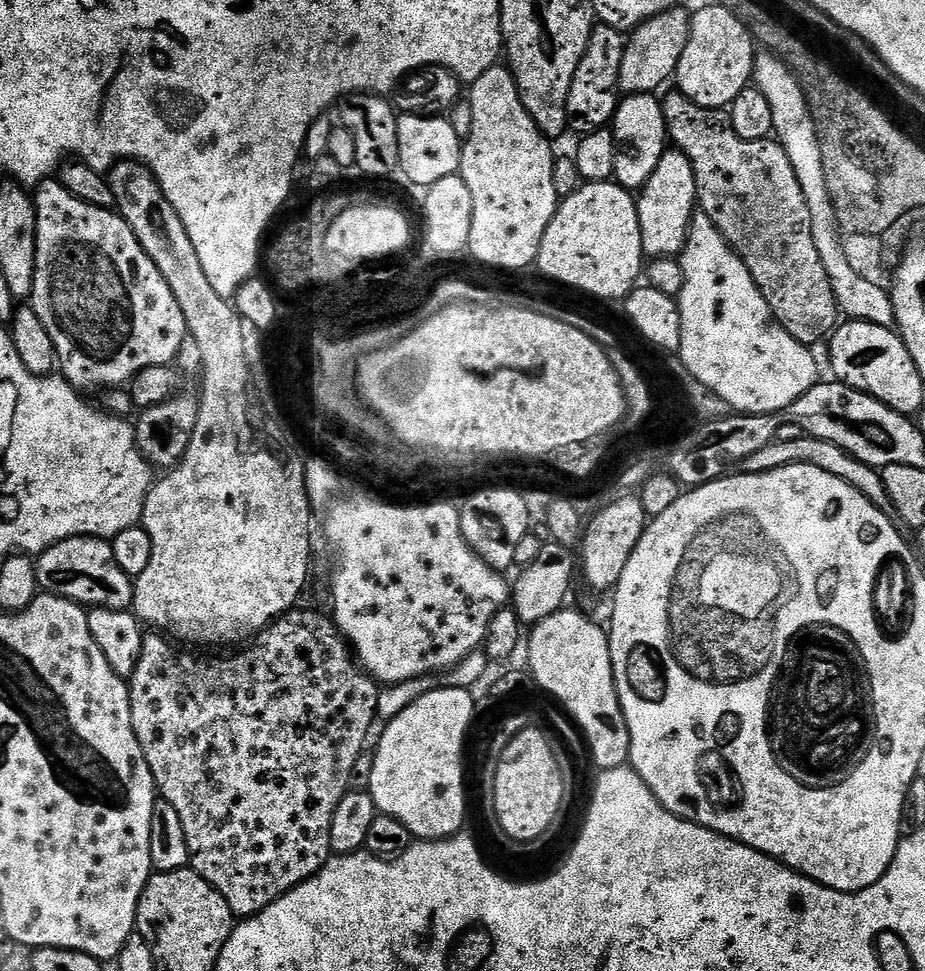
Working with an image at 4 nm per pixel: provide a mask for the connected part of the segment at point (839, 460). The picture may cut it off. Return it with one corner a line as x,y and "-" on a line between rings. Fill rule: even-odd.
804,434
800,438
790,438
790,442
771,440
766,446
762,446
762,450
754,450
754,454
750,454
750,458
744,460
742,468
743,471
750,474
762,474
791,464
818,466
818,470
826,470
826,474
834,474
834,478
842,478
842,482
854,486
854,490
858,490
871,504
878,506
878,510
887,513
892,512
890,494
886,494
886,486
882,482
879,471
865,464
865,462
860,462
858,458
852,456
842,446
823,441
822,438

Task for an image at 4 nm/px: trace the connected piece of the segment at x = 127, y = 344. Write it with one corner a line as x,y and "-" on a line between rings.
45,178
35,185
34,203
36,206
36,249
34,250
34,278
32,295
30,297
30,307
38,318
42,318
42,326
46,326
46,331
50,334
50,342
54,342
54,350
58,361
59,371
65,380
77,390
84,388
114,388
127,385
135,378
139,372
146,370
150,366
159,364
171,365
172,359
180,352
184,340
189,339
186,318
182,314
182,306
178,306
178,298
174,298
174,290
166,286
166,278
158,274
158,266
154,266
152,259
138,246
138,240
134,236
134,231
120,216
120,214
110,208
99,208
90,202
82,202
74,198
56,178

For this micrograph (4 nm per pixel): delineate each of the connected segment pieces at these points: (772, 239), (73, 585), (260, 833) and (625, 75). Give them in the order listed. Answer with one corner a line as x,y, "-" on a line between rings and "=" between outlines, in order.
678,90
663,97
663,110
667,139
690,158
696,183
696,202
699,211
714,222
722,238
740,256
750,277
762,292
773,311
773,318
790,334
791,338
809,346
817,346
831,337
838,327
842,313
837,308
830,278
814,246
811,234
810,209
802,194
798,177
787,158
786,150
775,139
747,140
734,134
732,117
727,111
703,108
688,100
=
75,536
52,544
34,560
41,589
53,596
94,608
128,610
132,606
133,577
118,566
111,543
103,536
=
293,610
272,621
259,636
255,637
237,656
228,656
225,660
207,660
204,656
191,656
188,652
179,652
163,635
145,635
140,647
138,666
130,678
130,718
134,722
134,734
142,746
142,754
150,766
150,774
156,783
159,799
170,802
178,810
182,821
182,830
186,830
186,846
191,871
199,874
206,883
230,906
233,917
247,918
266,910
282,894
294,886
306,882
333,855
330,826
334,822
334,810
338,802
350,790
348,781
354,762
366,752
364,743
372,732
372,723
377,723
378,694
381,685
373,680
354,659
347,640
341,636
335,623
320,612
300,612
=
680,6
671,8
669,12
662,12
633,28
624,45
619,91
624,94
659,93
659,88
675,77
689,34
690,16

